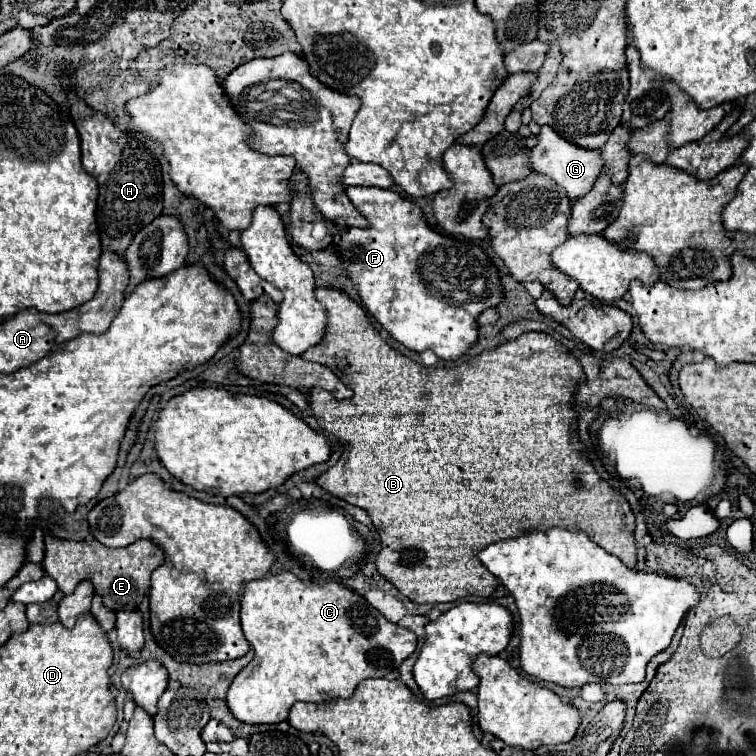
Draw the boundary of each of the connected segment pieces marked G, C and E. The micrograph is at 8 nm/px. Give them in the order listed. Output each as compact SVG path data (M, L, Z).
M540 127L540 133L536 135L536 147L530 151L530 167L534 173L546 175L550 177L556 185L560 185L570 201L576 201L578 197L586 195L596 177L602 171L602 159L600 159L600 151L588 151L588 149L580 149L576 145L570 145L566 139L558 137L558 133L552 127Z
M288 571L250 581L246 585L240 621L244 637L254 649L254 659L230 683L226 705L242 723L280 723L286 721L288 711L296 701L320 703L350 697L360 681L384 677L390 671L396 671L416 649L416 635L396 623L390 623L362 595L340 583L306 585Z
M48 535L44 537L44 545L46 549L42 569L58 583L58 589L62 593L72 593L80 581L92 581L94 591L102 597L104 607L114 613L138 609L150 589L152 571L164 561L164 555L158 545L148 539L138 539L122 549L110 549L98 541L64 541Z

